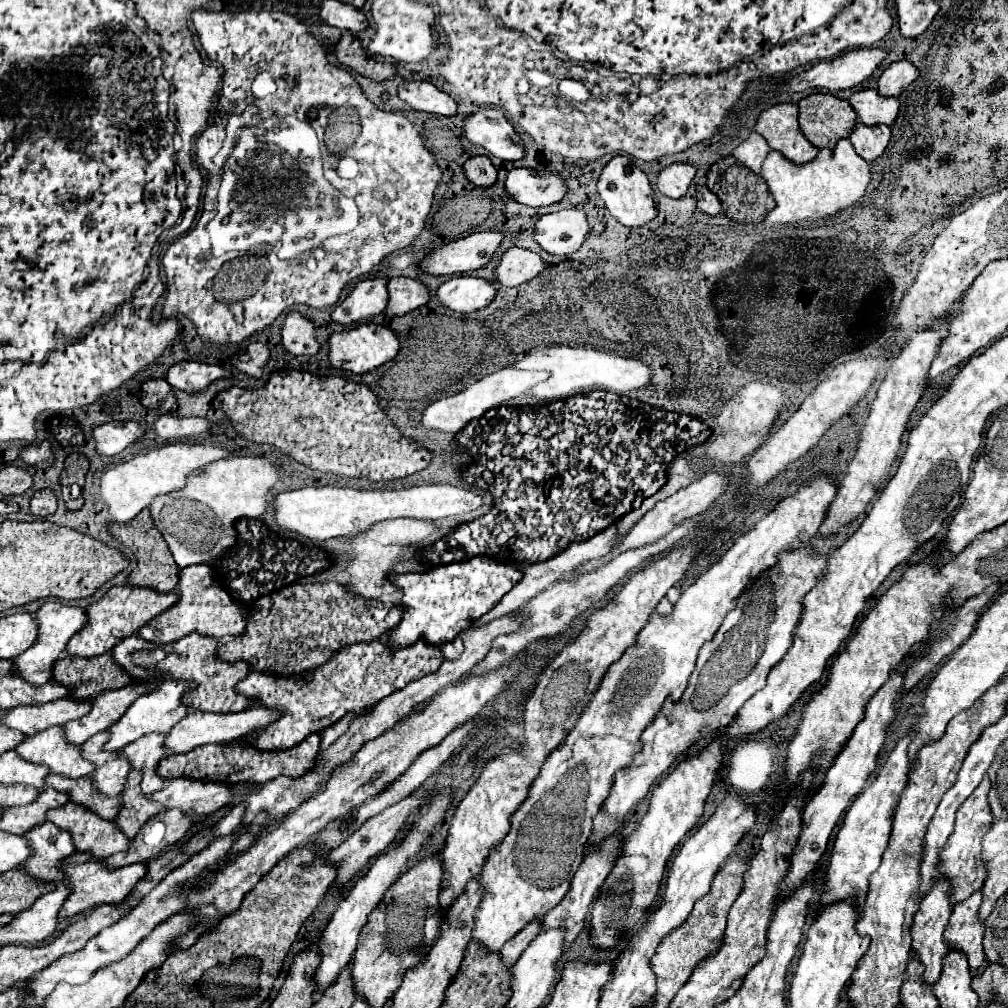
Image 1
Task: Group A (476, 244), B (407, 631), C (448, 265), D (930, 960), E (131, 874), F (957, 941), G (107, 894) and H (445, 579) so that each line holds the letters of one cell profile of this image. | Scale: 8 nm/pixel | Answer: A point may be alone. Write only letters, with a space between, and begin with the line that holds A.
A C
B H
D
E G
F

